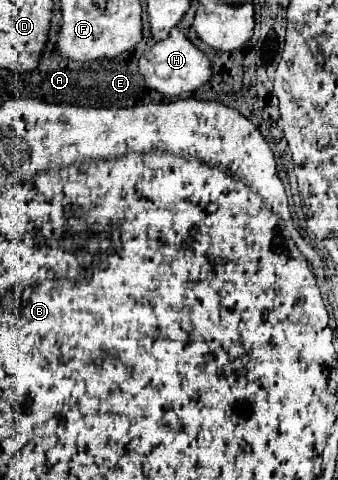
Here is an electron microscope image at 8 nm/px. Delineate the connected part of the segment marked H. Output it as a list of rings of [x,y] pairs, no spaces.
[[[173,28],[167,40],[151,46],[141,56],[139,70],[141,70],[147,86],[165,96],[179,96],[185,92],[195,92],[195,90],[203,88],[213,76],[211,60],[195,44],[191,44],[191,40],[185,36],[185,32],[181,28]]]

